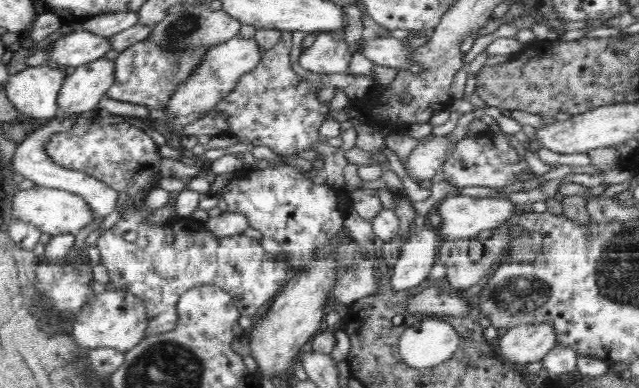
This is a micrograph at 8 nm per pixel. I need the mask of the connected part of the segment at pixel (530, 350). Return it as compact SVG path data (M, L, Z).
M552 321L520 323L508 328L496 343L504 359L518 364L539 361L558 345L560 331Z

